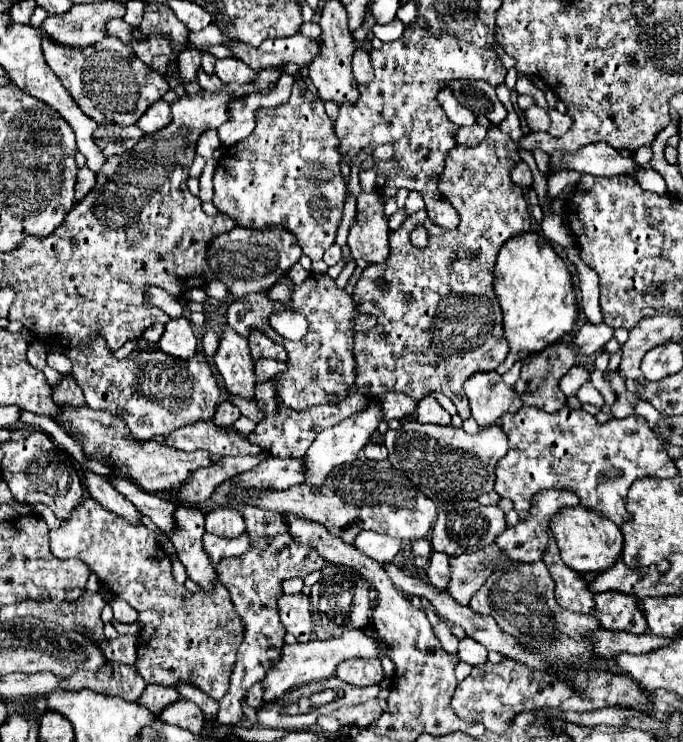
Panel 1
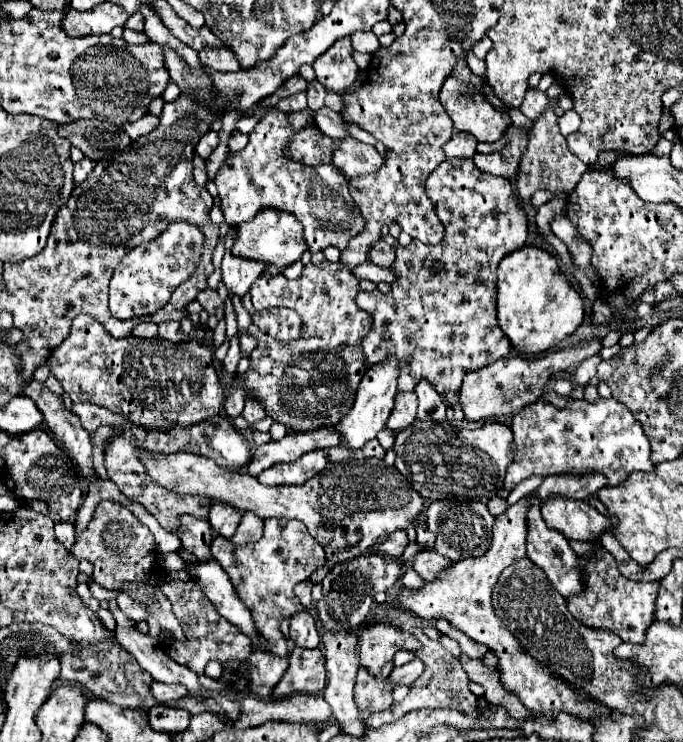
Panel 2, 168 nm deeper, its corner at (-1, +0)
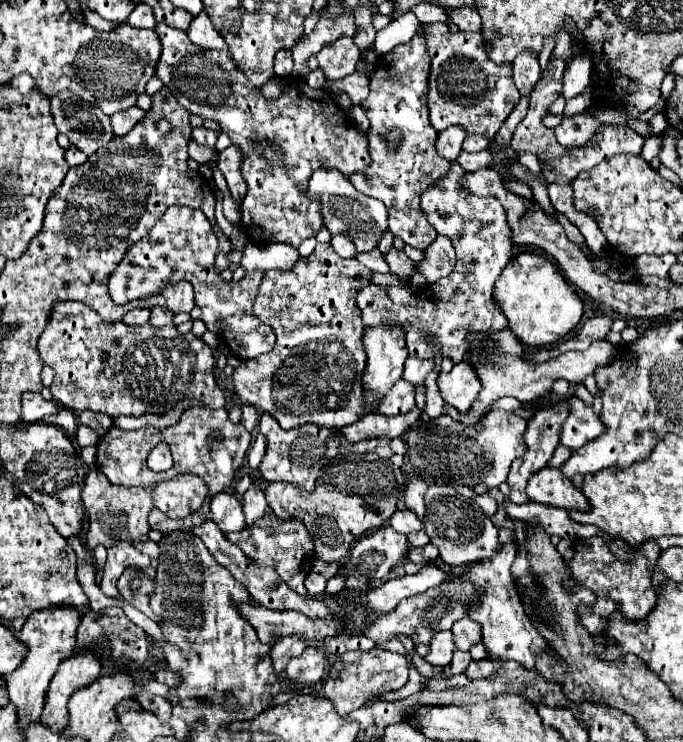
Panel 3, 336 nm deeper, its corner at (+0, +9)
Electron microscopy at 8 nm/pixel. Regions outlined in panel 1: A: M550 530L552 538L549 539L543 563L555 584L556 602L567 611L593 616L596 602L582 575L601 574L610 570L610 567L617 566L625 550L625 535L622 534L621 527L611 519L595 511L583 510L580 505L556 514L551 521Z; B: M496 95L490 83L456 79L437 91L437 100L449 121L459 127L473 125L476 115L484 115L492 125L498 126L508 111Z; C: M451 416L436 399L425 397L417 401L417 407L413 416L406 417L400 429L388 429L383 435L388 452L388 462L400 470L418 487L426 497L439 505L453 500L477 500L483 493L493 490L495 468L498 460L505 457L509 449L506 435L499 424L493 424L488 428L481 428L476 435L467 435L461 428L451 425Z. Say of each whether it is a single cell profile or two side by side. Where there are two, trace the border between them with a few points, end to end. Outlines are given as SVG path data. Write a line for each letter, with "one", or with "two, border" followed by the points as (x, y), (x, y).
A: two, border (552, 537), (559, 550), (561, 560), (581, 576)
B: two, border (446, 87), (457, 100), (475, 115)
C: two, border (413, 415), (423, 423), (450, 425)

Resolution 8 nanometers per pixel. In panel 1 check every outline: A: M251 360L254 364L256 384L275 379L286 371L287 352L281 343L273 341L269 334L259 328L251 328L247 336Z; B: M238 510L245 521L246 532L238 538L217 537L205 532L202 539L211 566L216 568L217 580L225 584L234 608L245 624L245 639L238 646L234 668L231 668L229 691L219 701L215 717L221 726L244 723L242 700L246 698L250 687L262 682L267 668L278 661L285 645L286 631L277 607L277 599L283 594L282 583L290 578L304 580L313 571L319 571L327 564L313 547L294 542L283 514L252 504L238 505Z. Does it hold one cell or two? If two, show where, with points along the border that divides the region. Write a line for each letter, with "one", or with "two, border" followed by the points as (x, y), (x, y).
A: two, border (284, 362), (273, 358), (261, 358), (254, 365)
B: two, border (245, 532), (249, 539), (246, 548), (240, 554), (224, 558), (216, 569)

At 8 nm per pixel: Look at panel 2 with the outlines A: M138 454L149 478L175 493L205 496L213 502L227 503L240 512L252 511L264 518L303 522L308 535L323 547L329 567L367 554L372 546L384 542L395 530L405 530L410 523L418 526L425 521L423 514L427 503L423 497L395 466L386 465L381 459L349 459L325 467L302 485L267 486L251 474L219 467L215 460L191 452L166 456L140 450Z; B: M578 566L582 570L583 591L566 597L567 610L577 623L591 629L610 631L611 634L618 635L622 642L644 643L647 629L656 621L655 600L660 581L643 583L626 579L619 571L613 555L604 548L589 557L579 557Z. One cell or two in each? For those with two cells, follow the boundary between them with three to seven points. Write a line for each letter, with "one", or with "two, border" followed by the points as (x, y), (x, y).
A: one
B: one

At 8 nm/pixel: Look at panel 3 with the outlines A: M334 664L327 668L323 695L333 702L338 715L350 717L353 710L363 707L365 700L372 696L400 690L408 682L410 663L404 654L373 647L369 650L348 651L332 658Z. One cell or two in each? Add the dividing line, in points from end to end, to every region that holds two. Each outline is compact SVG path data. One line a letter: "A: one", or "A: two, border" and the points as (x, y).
A: one

